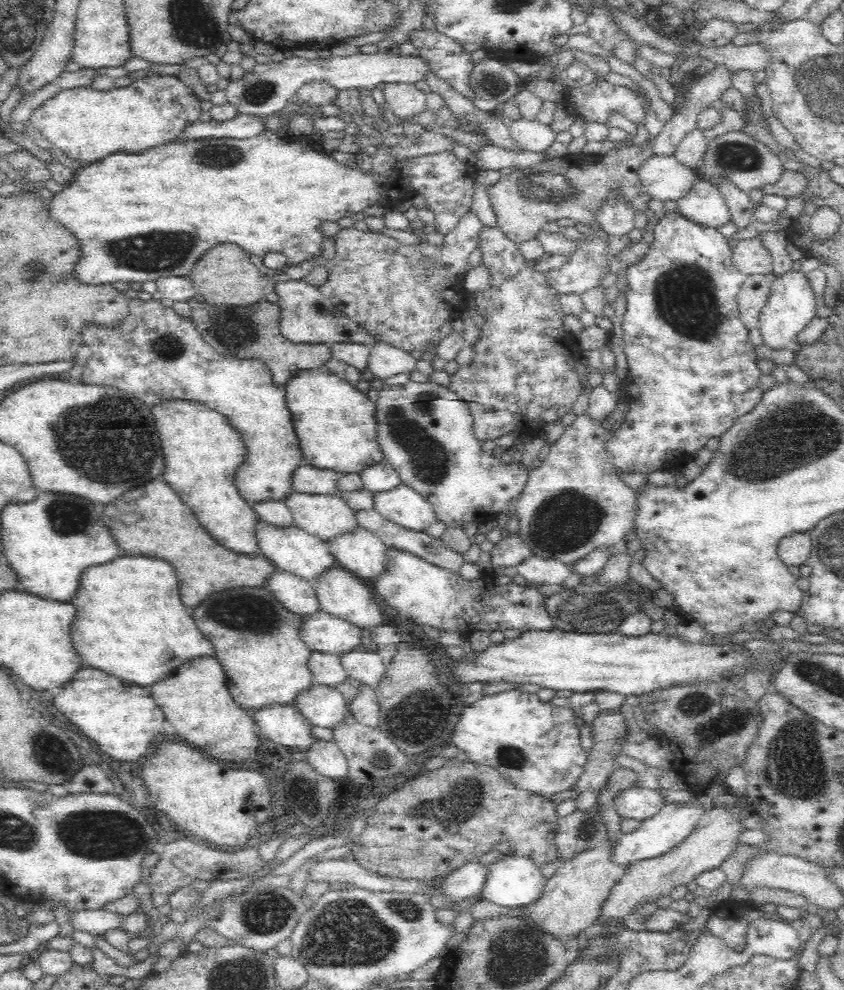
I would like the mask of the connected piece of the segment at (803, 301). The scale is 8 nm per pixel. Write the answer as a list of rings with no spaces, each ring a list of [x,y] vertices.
[[[788,270],[785,274],[776,275],[767,303],[762,309],[758,329],[764,337],[764,343],[770,349],[781,349],[789,346],[805,326],[815,317],[816,293],[810,279],[802,270]]]

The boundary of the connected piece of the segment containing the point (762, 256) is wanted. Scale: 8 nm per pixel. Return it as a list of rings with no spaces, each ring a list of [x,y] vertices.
[[[755,238],[733,242],[731,250],[734,267],[746,277],[774,272],[773,259]]]

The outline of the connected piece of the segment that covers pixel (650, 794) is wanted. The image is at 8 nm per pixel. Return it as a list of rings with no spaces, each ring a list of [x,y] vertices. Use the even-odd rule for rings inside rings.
[[[634,785],[617,792],[613,797],[614,811],[622,818],[642,822],[657,814],[664,804],[662,797],[653,791]]]

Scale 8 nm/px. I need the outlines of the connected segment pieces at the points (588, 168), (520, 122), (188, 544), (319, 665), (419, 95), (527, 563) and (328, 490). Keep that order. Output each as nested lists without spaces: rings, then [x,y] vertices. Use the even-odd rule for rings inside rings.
[[[644,143],[642,146],[621,147],[604,156],[569,152],[567,164],[560,157],[536,162],[527,168],[514,168],[510,174],[501,175],[501,179],[491,186],[492,190],[487,192],[498,219],[498,229],[508,241],[519,246],[537,239],[544,226],[563,218],[594,228],[600,224],[598,212],[615,202],[624,202],[635,214],[648,213],[652,200],[644,193],[639,170],[650,156],[648,144]],[[560,174],[568,185],[565,194],[556,190],[556,178],[560,178]]]
[[[522,117],[513,120],[509,126],[513,139],[524,151],[544,153],[556,140],[557,132],[539,121],[530,121]]]
[[[165,480],[152,481],[148,486],[129,490],[116,502],[107,504],[103,521],[126,555],[150,556],[169,562],[176,569],[182,600],[192,610],[208,596],[225,590],[267,590],[268,579],[276,573],[276,567],[266,557],[240,554],[224,548]]]
[[[313,652],[309,667],[314,685],[337,689],[338,684],[346,682],[349,678],[339,656]]]
[[[404,83],[386,84],[382,88],[384,102],[390,112],[402,120],[409,120],[426,109],[426,93],[416,85]]]
[[[535,554],[522,559],[515,566],[517,574],[523,576],[527,583],[561,585],[571,574],[572,567],[552,558],[540,558]]]
[[[310,464],[299,466],[294,473],[294,490],[296,493],[341,496],[340,477],[341,474],[336,471],[316,468]]]

